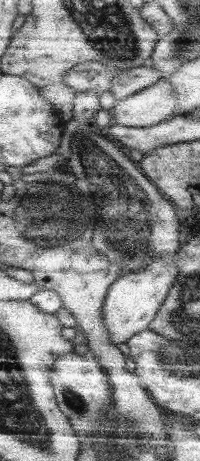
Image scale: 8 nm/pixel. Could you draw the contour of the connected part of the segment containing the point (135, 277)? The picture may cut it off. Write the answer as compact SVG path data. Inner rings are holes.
M178 255L172 264L163 260L154 260L148 268L129 272L119 277L109 289L108 297L104 302L104 323L109 331L109 338L115 346L128 342L144 330L149 329L163 302L172 289L173 283L178 280Z

